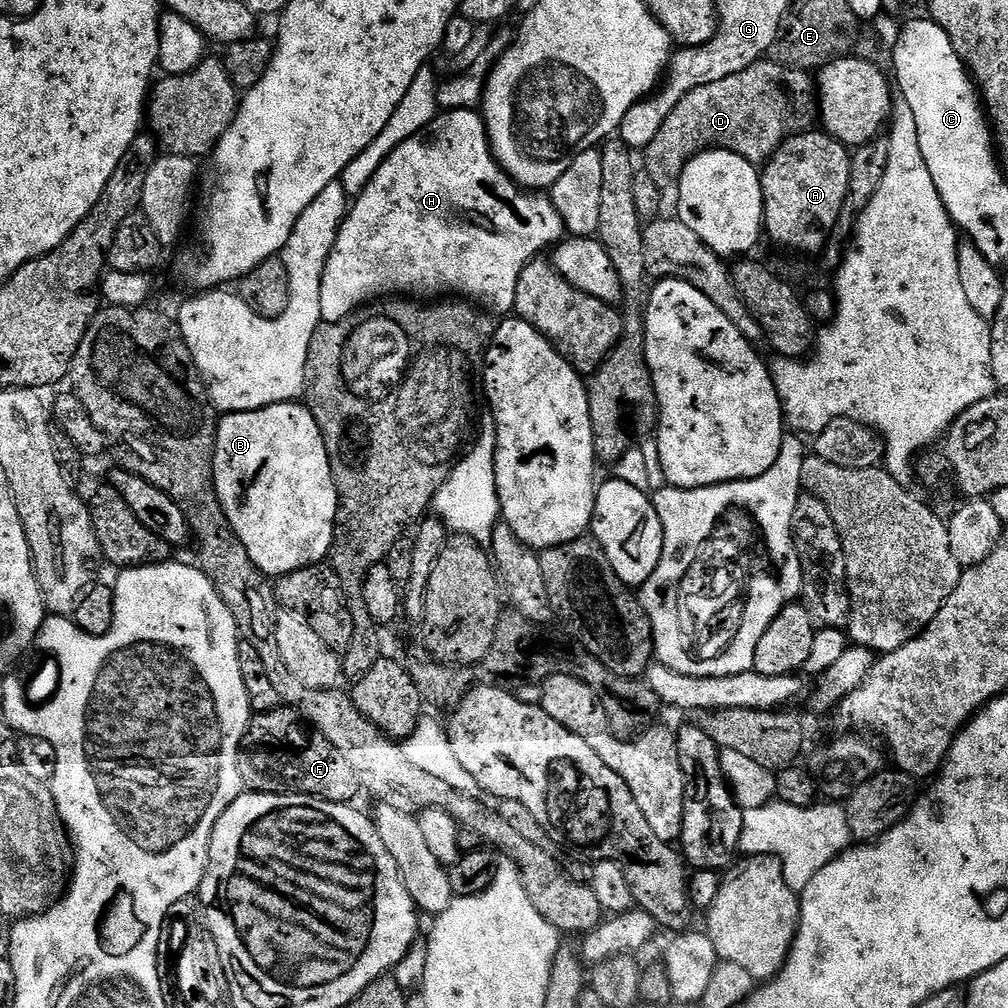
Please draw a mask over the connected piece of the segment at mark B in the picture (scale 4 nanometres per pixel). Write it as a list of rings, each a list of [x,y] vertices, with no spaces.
[[[300,402],[271,404],[249,412],[229,412],[216,425],[214,482],[218,502],[234,530],[246,546],[246,554],[258,571],[279,578],[299,568],[309,568],[326,557],[332,524],[342,511],[336,492],[337,477],[331,472],[330,458],[312,411]]]

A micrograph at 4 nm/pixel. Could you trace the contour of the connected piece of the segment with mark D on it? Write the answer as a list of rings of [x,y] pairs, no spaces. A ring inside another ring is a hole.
[[[771,58],[757,60],[746,66],[738,74],[730,74],[730,78],[718,78],[718,82],[710,82],[706,86],[698,86],[678,102],[670,110],[666,122],[662,122],[662,130],[654,134],[654,142],[643,149],[642,156],[646,170],[662,186],[675,185],[679,181],[682,170],[700,152],[713,148],[721,148],[727,152],[738,154],[757,166],[763,165],[785,144],[791,136],[799,136],[809,131],[818,120],[818,84],[811,71],[788,68],[776,64]]]

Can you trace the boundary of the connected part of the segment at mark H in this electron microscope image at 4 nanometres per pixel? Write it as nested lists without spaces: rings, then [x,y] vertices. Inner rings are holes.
[[[471,108],[462,110],[441,111],[435,120],[430,122],[418,134],[414,134],[402,146],[393,150],[378,166],[372,181],[362,190],[362,194],[355,197],[354,203],[348,209],[348,216],[336,235],[334,246],[328,251],[328,260],[324,264],[322,274],[322,321],[333,324],[345,320],[357,310],[365,307],[369,302],[379,301],[381,298],[448,298],[451,292],[457,292],[457,297],[468,302],[475,302],[485,313],[495,314],[504,318],[516,307],[516,283],[522,270],[531,260],[537,259],[540,252],[551,249],[565,239],[566,229],[558,210],[553,206],[547,195],[537,194],[532,190],[525,190],[516,181],[509,178],[507,172],[492,155],[492,147],[488,144],[488,131],[484,129],[484,120],[479,111]]]

